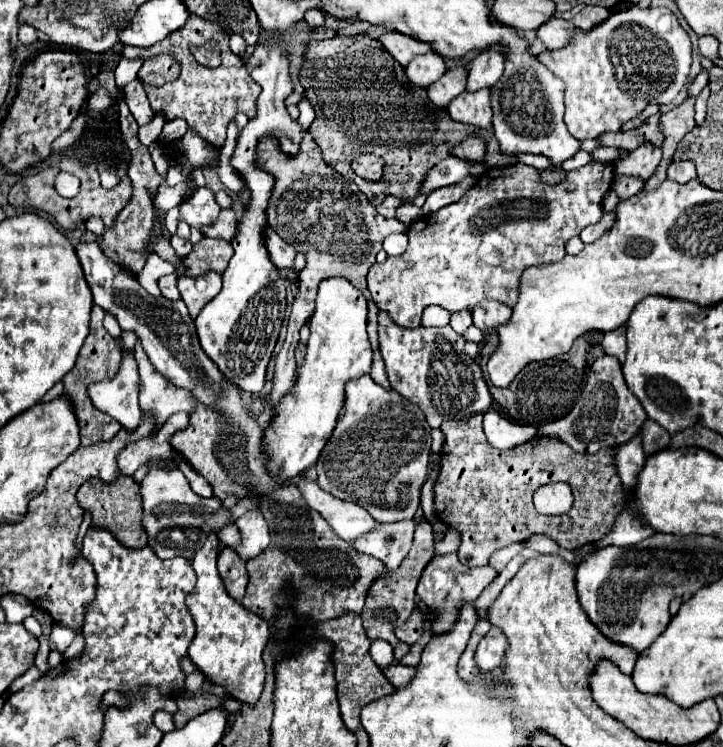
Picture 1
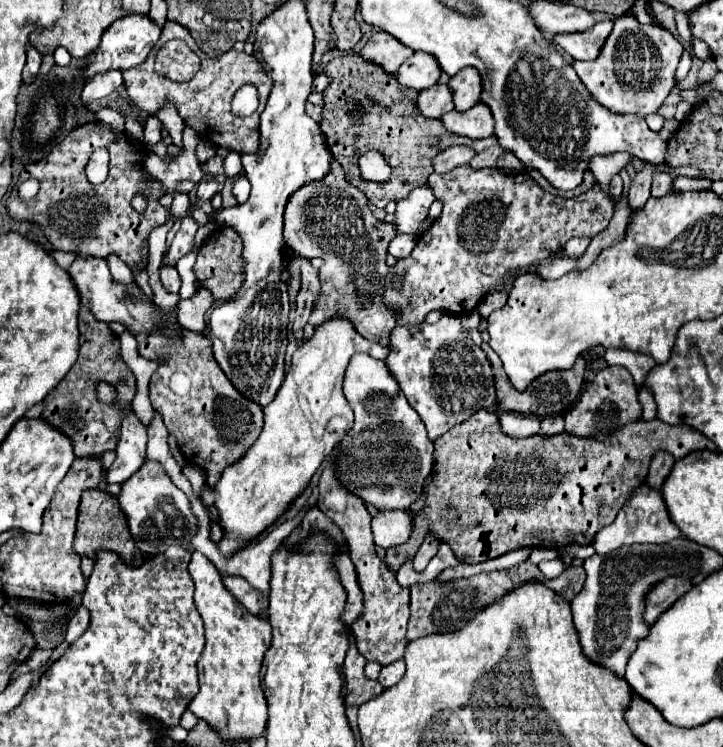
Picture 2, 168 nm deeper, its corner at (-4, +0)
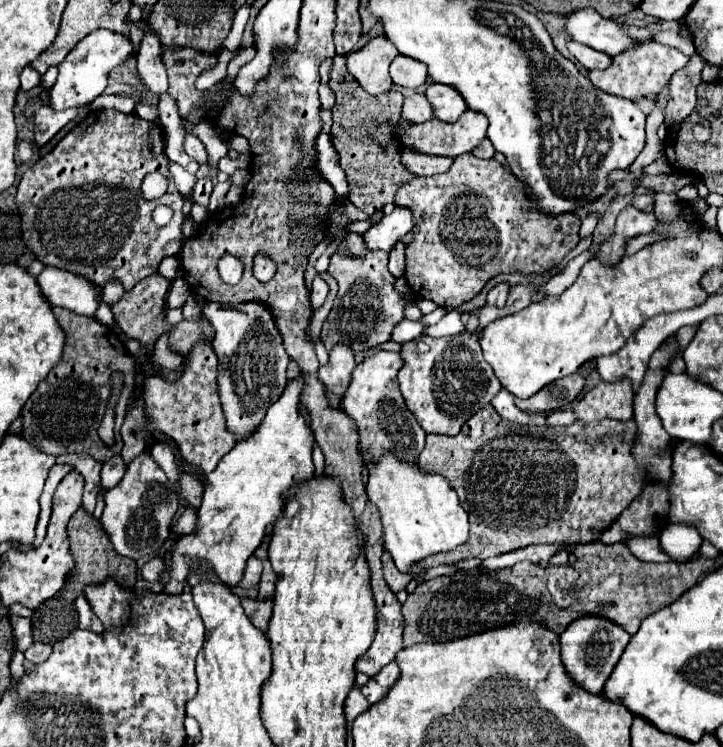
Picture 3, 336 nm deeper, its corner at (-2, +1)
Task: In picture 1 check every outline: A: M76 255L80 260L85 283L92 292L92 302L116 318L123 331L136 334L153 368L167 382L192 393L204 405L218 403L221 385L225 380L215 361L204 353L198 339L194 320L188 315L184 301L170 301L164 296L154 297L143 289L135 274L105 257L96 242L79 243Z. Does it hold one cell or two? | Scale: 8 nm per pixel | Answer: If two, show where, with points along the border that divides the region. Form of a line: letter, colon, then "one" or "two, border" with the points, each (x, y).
A: one

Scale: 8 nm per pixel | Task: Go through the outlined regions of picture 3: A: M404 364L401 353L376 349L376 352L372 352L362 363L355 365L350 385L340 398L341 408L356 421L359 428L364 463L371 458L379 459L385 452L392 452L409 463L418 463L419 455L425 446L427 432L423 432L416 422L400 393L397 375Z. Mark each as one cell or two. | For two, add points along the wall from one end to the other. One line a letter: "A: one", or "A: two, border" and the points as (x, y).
A: one

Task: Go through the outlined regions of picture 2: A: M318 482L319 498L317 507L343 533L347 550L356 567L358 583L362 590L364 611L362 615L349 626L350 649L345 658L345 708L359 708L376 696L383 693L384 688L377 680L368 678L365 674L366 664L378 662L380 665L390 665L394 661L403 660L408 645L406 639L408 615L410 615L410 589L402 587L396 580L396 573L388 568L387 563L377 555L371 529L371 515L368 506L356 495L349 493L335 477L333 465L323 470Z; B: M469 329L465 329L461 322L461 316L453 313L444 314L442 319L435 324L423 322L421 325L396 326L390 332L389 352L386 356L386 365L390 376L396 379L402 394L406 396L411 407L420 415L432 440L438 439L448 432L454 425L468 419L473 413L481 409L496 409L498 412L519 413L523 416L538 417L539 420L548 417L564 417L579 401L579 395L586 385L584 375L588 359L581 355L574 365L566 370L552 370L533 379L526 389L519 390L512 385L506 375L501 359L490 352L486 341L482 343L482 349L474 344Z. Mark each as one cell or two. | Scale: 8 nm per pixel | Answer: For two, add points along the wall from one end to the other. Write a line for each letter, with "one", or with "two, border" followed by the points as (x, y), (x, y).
A: two, border (351, 630), (355, 637), (358, 651), (368, 662)
B: two, border (481, 350), (487, 355), (486, 358), (493, 375), (495, 407)

